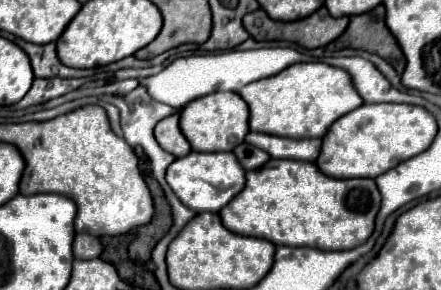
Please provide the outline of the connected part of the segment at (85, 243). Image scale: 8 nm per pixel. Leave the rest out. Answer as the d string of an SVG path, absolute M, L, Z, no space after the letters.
M78 233L74 237L74 245L72 245L74 257L76 259L96 259L102 253L102 245L94 235L88 233Z

